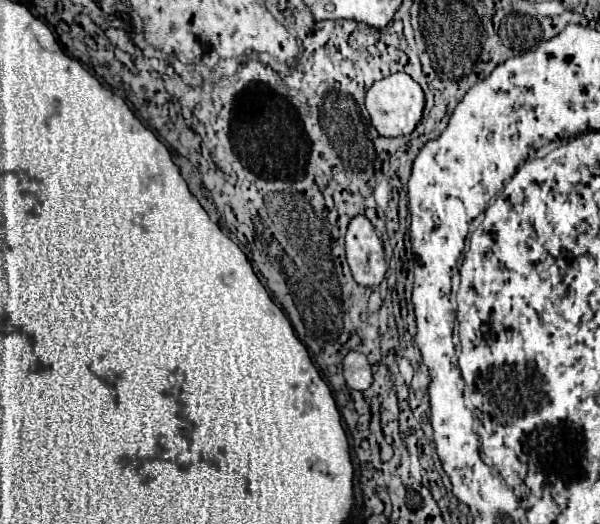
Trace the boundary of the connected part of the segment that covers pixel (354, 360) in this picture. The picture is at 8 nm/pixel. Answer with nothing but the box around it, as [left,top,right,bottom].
[344,352,372,390]

